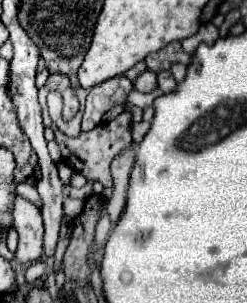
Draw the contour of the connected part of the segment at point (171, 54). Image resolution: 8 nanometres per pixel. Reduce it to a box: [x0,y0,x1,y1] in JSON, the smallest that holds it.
[146,42,192,72]

